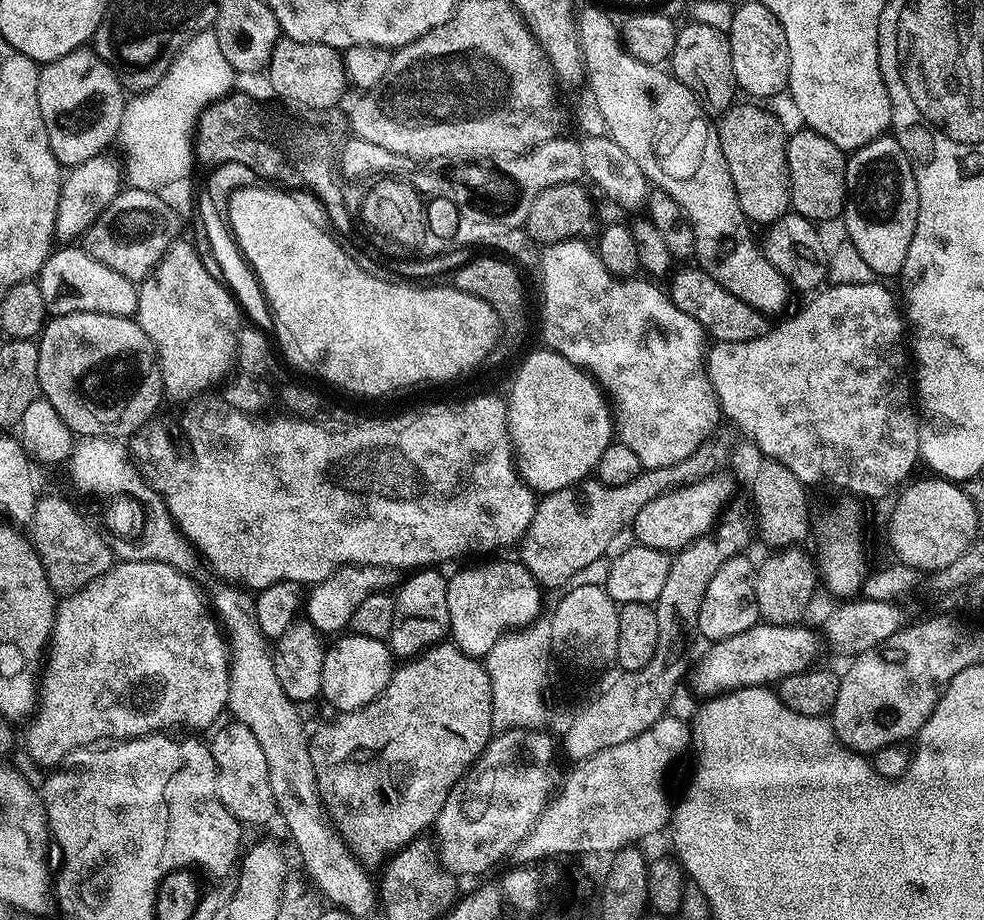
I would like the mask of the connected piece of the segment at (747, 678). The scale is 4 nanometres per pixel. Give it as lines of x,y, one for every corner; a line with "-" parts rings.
763,622
756,624
750,630
742,630
742,634
734,634
734,638
726,638
725,640
715,641
711,645
712,648
700,661
696,664
696,669
691,669
690,680
692,676
692,688
700,695
700,698
711,698
713,696
719,696
725,692
733,692
736,688
759,688
764,685
772,686
777,682
784,679
785,676
794,674
795,672
806,672
809,668
813,667
814,661
812,660
816,656
816,636
810,629
804,628
805,626
793,626
791,624
765,624

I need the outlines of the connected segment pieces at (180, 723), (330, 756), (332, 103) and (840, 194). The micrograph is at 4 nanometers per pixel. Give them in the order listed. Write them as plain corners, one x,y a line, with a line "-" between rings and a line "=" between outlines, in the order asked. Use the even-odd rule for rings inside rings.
126,560
117,563
108,572
104,572
98,578
94,578
85,588
79,588
77,592
71,592
69,596
63,597
59,601
56,609
56,621
52,627
52,639
46,648
46,659
42,664
42,675
38,680
38,703
36,705
36,711
34,715
27,721
26,727
28,727
28,752
32,755
32,760
36,764
56,764
52,766
60,766
65,763
64,759
67,758
71,752
76,752
79,748
84,748
87,744
99,745
101,742
119,742
121,740
138,740
141,736
150,736
153,734
164,734
169,730
176,730
172,728
208,728
211,729
213,725
217,723
216,719
220,715
225,715
228,706
228,666
230,663
230,657
228,655
228,645
225,637
222,635
221,625
216,624
214,617
208,613
208,608
204,605
204,600
200,597
200,592
196,589
196,584
192,581
193,577
189,573
181,572
180,569
170,566
166,562
154,562
153,560
=
441,642
433,648
427,648
419,656
409,659
407,662
395,669
382,694
374,702
362,706
353,712
340,712
333,720
328,720
315,733
311,733
308,741
310,758
314,762
314,774
316,775
317,792
320,795
320,802
324,806
325,813
336,829
336,835
340,836
345,847
356,857
360,864
383,865
385,861
393,857
401,848
406,847
413,840
417,839
424,831
435,825
438,814
455,784
468,773
472,763
483,754
485,746
494,735
492,722
492,687
488,677
488,669
479,659
470,657
452,642
=
282,38
274,46
266,69
267,76
273,97
312,108
335,109
336,103
344,96
344,88
349,87
341,49
314,42
303,44
287,38
=
801,127
801,132
788,136
788,185
792,191
791,211
813,222
832,220
841,215
848,195
846,186
846,154
830,138
822,138
813,128

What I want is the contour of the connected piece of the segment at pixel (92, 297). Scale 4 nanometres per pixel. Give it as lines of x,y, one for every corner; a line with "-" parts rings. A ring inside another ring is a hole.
80,246
57,247
42,266
38,283
42,290
44,307
52,316
93,312
132,318
138,310
137,285
118,274
118,270
102,266
98,258
94,258

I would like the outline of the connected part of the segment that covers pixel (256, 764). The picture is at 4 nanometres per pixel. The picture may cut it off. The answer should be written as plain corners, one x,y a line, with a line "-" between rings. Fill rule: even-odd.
229,722
225,728
215,729
216,737
210,740
212,757
216,763
216,796
234,814
241,825
268,824
277,815
274,794
270,790
270,774
266,754
258,746
258,738
244,724

